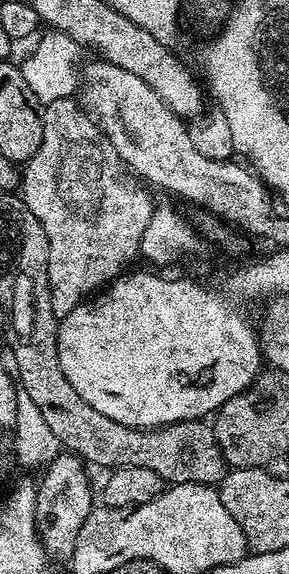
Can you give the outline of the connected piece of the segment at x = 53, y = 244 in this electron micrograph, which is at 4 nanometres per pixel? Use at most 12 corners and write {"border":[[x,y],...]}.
{"border":[[74,98],[21,198],[59,320],[140,258],[157,203]]}

